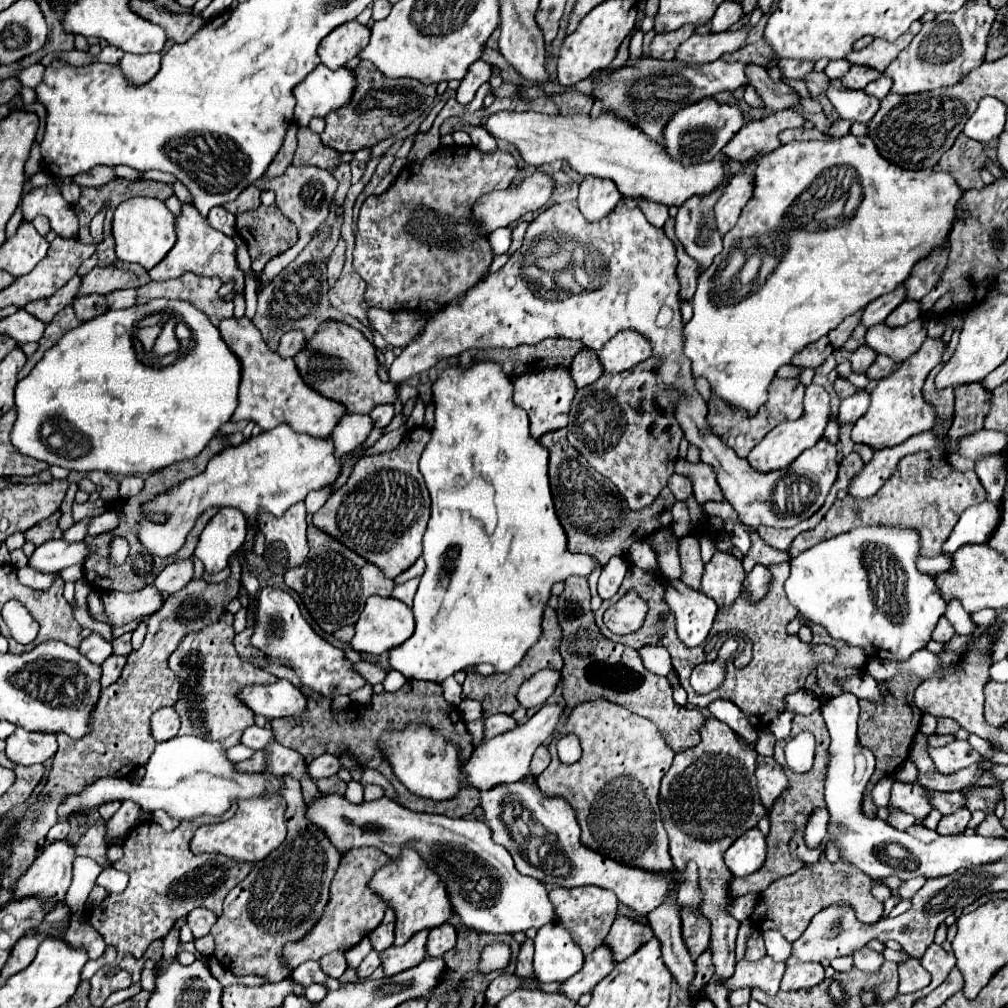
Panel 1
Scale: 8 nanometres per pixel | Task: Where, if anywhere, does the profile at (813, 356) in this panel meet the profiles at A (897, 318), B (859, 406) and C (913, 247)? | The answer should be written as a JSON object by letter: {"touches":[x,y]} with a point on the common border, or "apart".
{"A":"apart","B":"apart","C":{"touches":[805,347]}}

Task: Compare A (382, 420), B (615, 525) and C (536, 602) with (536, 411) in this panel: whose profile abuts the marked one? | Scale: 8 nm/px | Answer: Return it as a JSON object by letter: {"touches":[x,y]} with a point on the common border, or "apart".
{"A":"apart","B":{"touches":[553,430]},"C":{"touches":[523,409]}}

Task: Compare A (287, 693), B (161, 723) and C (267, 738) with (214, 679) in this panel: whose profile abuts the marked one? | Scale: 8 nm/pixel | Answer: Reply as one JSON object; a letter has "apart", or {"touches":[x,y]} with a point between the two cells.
{"A":{"touches":[247,686]},"B":{"touches":[179,719]},"C":{"touches":[244,731]}}

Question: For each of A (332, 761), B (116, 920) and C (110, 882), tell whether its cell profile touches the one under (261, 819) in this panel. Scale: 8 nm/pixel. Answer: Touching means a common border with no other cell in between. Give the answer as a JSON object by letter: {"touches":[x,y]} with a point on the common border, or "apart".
{"A":"apart","B":{"touches":[217,852]},"C":"apart"}

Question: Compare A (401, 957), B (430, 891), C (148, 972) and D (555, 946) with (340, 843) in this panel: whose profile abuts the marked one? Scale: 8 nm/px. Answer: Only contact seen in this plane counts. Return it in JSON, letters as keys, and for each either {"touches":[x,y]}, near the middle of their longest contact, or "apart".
{"A":"apart","B":{"touches":[431,869]},"C":"apart","D":{"touches":[545,924]}}

